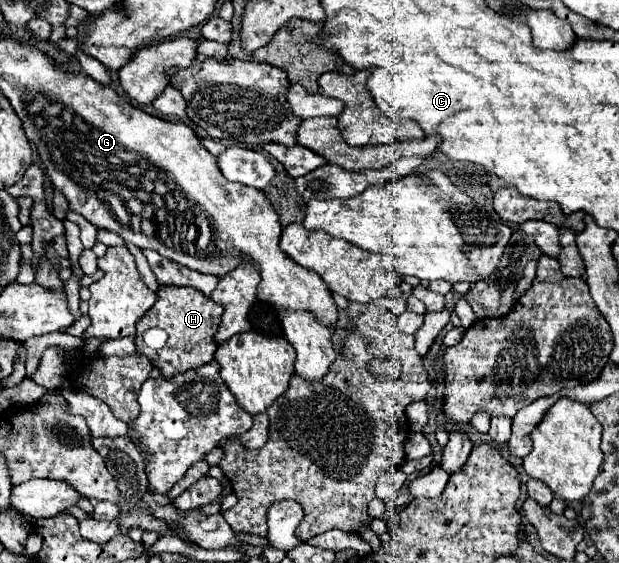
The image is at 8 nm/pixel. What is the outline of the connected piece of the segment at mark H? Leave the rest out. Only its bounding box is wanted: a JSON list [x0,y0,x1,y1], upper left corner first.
[136,285,224,377]

